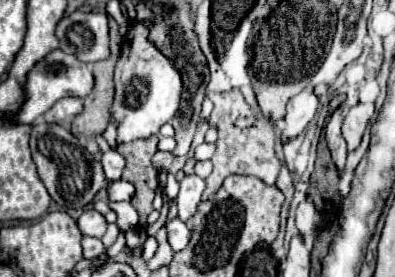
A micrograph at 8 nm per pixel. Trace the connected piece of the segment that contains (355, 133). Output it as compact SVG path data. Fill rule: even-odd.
M357 104L343 118L341 132L343 132L343 138L347 142L349 152L359 146L359 142L363 138L363 132L365 132L365 128L367 128L369 118L373 116L373 112L375 112L375 106L373 104Z

